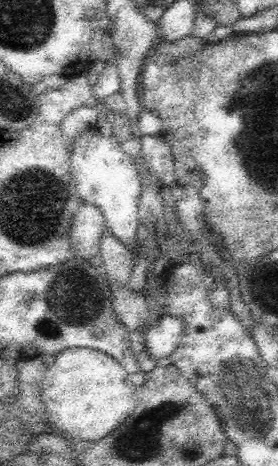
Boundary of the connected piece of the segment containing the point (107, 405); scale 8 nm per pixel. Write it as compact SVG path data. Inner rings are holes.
M88 347L61 350L42 378L41 399L45 404L47 421L71 438L92 442L104 438L113 430L120 429L132 409L137 409L137 403L141 403L141 389L136 389L127 377L129 374L125 368L102 351Z

